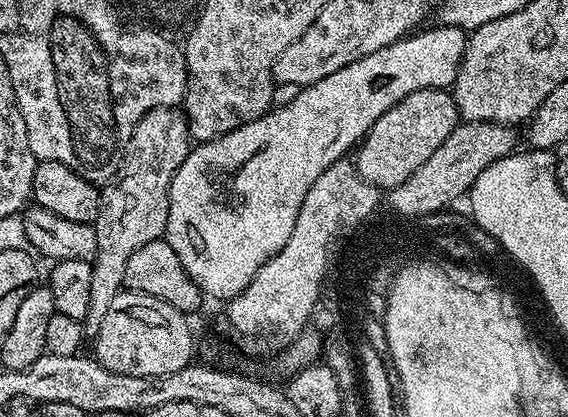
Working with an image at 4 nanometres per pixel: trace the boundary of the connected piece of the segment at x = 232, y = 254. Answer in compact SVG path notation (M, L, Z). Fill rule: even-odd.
M439 23L433 25L433 29L421 28L407 37L400 38L399 41L382 47L382 51L374 51L374 55L366 55L362 59L342 67L342 71L334 71L334 75L326 75L326 79L318 79L318 83L303 86L300 93L294 95L294 99L290 99L290 103L275 106L258 119L254 119L226 135L215 137L212 141L201 141L195 147L189 148L182 167L178 167L178 171L170 183L166 239L170 243L170 247L174 247L174 255L178 255L178 259L182 261L186 275L198 285L205 298L217 297L221 303L231 301L248 286L250 279L254 279L254 275L258 275L258 271L271 257L278 255L278 251L282 251L282 247L286 247L286 239L290 239L290 231L294 231L294 219L298 219L302 199L306 199L306 191L310 191L310 187L314 187L314 179L318 179L318 175L322 175L322 171L326 171L326 167L341 160L347 154L344 153L347 149L349 151L355 150L370 131L370 127L374 127L374 123L378 119L382 119L382 115L386 115L386 111L390 111L390 107L394 107L394 103L406 99L406 95L410 95L414 91L448 89L455 85L456 75L460 72L460 59L464 54L465 30L460 29L457 25L441 25Z

